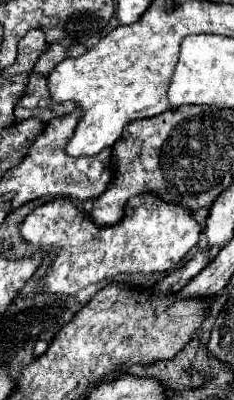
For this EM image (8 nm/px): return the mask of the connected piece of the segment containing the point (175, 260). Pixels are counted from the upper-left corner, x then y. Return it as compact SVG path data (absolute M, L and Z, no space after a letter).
M155 194L133 196L125 210L129 212L125 212L123 220L115 226L97 226L91 222L91 216L81 212L69 198L57 198L35 208L21 224L23 238L31 244L61 244L61 252L45 274L41 290L75 294L77 290L105 278L119 280L119 276L127 278L129 274L173 270L199 240L201 224L193 218L193 212L179 204L165 202Z

